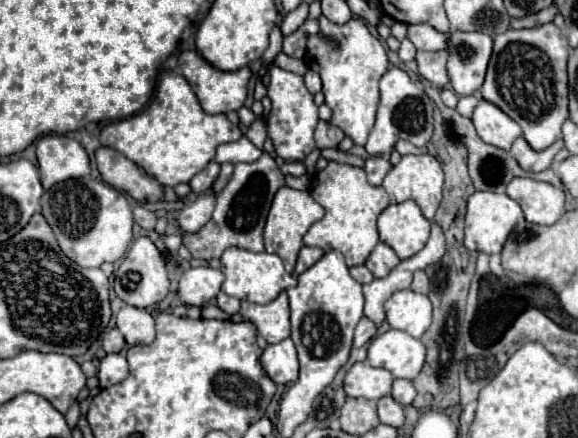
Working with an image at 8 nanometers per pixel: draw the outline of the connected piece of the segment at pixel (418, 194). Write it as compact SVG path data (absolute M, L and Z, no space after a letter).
M410 153L410 155L404 155L400 159L400 163L390 169L390 173L384 177L384 183L382 183L382 187L388 191L392 201L400 203L400 201L406 201L406 199L414 199L420 205L420 209L422 209L426 219L432 219L436 209L440 207L442 185L444 185L442 167L436 161L436 157L432 157L430 153L422 153L422 155L412 155Z

